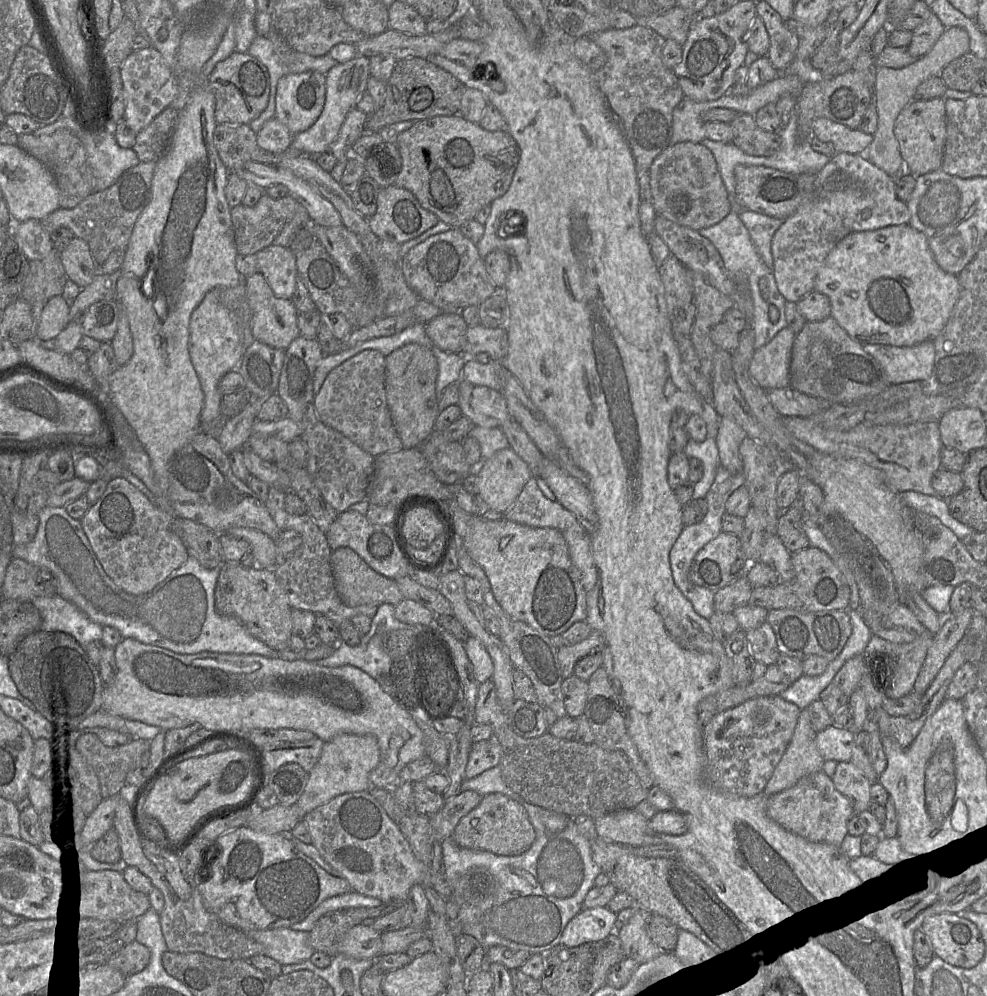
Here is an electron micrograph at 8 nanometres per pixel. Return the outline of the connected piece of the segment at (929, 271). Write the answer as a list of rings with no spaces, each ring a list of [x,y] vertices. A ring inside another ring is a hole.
[[[909,224],[853,232],[842,238],[820,267],[814,290],[829,298],[830,316],[855,341],[903,347],[935,339],[947,323],[959,297],[958,277],[940,268],[926,236]]]

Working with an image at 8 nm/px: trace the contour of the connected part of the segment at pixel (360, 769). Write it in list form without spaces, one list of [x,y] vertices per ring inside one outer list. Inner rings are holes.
[[[339,734],[325,742],[320,758],[309,772],[305,790],[297,802],[302,810],[302,817],[342,794],[369,791],[371,789],[369,776],[379,761],[380,749],[373,735]]]

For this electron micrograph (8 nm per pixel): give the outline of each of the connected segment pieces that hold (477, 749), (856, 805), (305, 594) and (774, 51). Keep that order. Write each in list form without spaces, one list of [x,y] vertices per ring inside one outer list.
[[[492,736],[472,745],[469,760],[465,770],[465,779],[471,779],[484,771],[498,766],[502,757],[502,746],[498,739]]]
[[[851,761],[838,762],[831,779],[835,788],[849,800],[855,813],[869,810],[872,782]]]
[[[269,487],[268,497],[265,506],[282,531],[294,530],[302,538],[301,545],[289,555],[286,561],[273,568],[276,580],[283,590],[291,609],[298,609],[312,612],[315,615],[323,615],[339,626],[344,621],[350,621],[356,615],[366,615],[373,618],[378,605],[360,605],[349,607],[340,599],[334,585],[331,571],[330,548],[325,533],[319,529],[314,520],[308,515],[291,515],[285,511],[284,501],[286,493],[278,488]]]
[[[756,2],[756,12],[757,16],[763,20],[769,34],[770,45],[766,57],[769,58],[773,67],[781,72],[795,58],[799,45],[798,36],[768,2]]]

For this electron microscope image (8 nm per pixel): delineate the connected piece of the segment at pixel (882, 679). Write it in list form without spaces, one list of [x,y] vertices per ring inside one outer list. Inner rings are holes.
[[[927,631],[910,643],[898,644],[873,634],[863,655],[866,659],[867,671],[871,673],[874,658],[877,656],[881,658],[880,675],[879,678],[877,680],[874,679],[874,681],[877,687],[881,689],[887,697],[897,699],[913,691],[914,683],[924,663],[933,635],[934,634]]]

